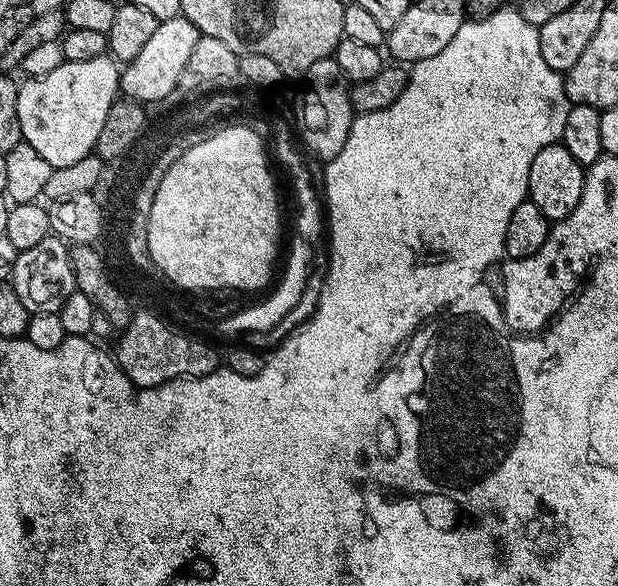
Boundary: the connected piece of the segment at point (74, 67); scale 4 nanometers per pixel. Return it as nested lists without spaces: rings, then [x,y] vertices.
[[[102,55],[93,60],[82,61],[63,61],[60,68],[56,68],[55,71],[50,72],[48,76],[42,78],[25,79],[18,87],[17,94],[17,119],[20,120],[21,132],[23,141],[32,144],[32,148],[39,152],[40,156],[43,156],[51,167],[68,167],[70,164],[74,164],[78,160],[82,160],[84,156],[93,153],[96,140],[99,139],[100,131],[104,128],[105,117],[108,116],[108,112],[111,110],[113,103],[116,101],[119,95],[121,87],[121,69],[119,65],[114,62],[109,55]]]

